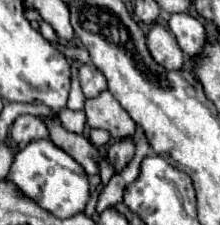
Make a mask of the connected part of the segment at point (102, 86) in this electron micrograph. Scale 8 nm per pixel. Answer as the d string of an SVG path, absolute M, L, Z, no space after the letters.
M82 65L78 71L78 79L86 99L98 97L102 91L106 91L106 77L94 65Z

